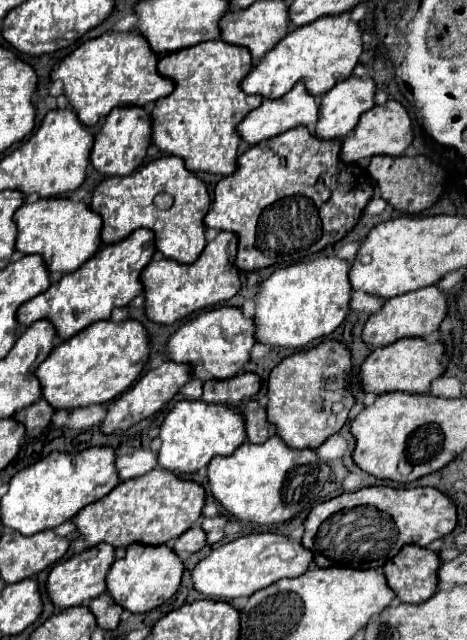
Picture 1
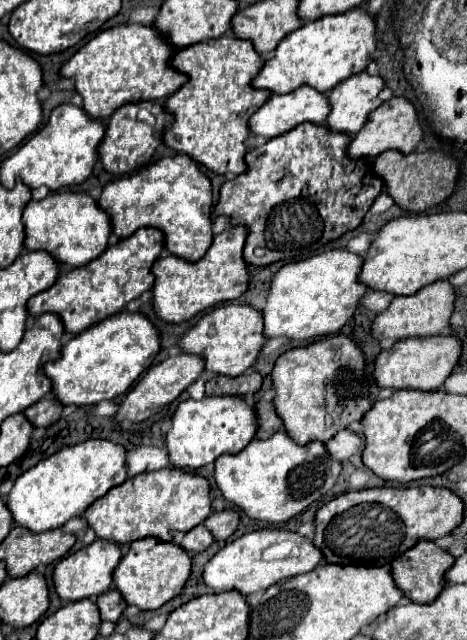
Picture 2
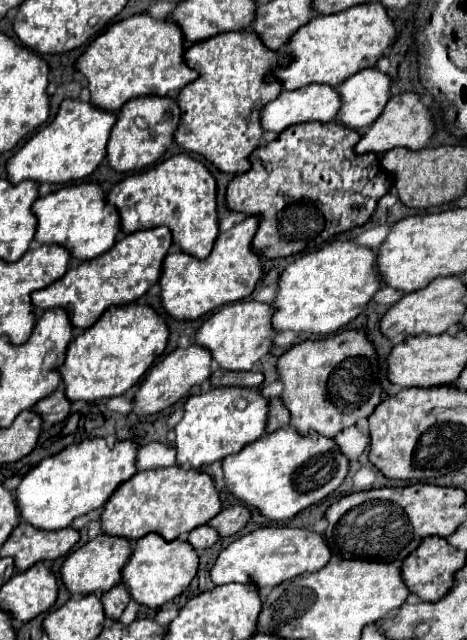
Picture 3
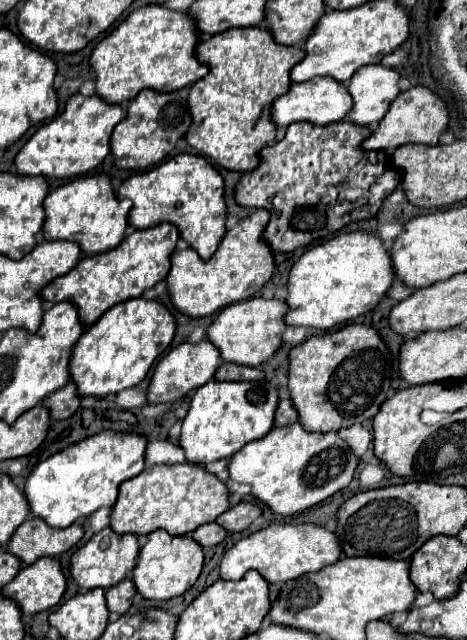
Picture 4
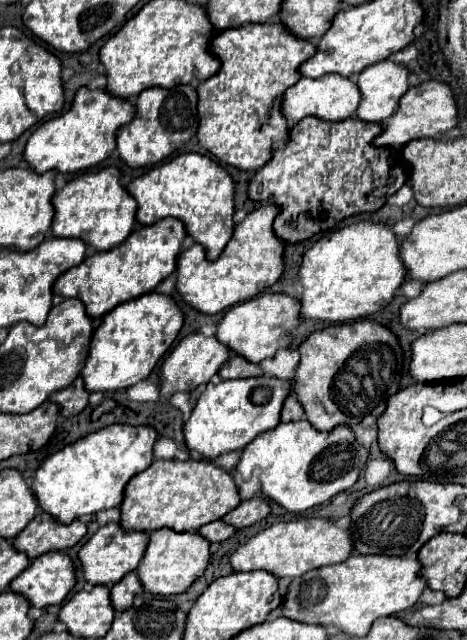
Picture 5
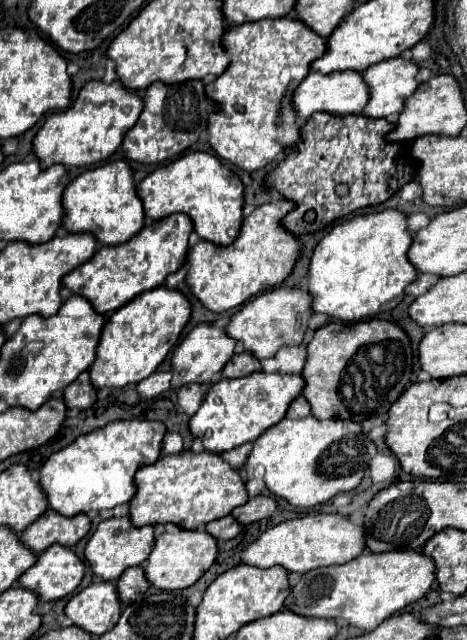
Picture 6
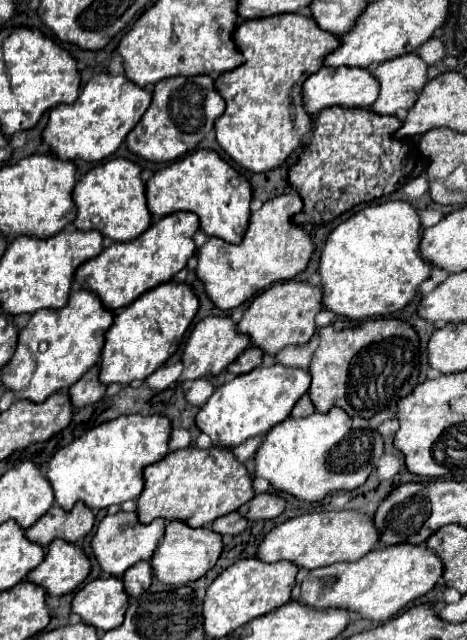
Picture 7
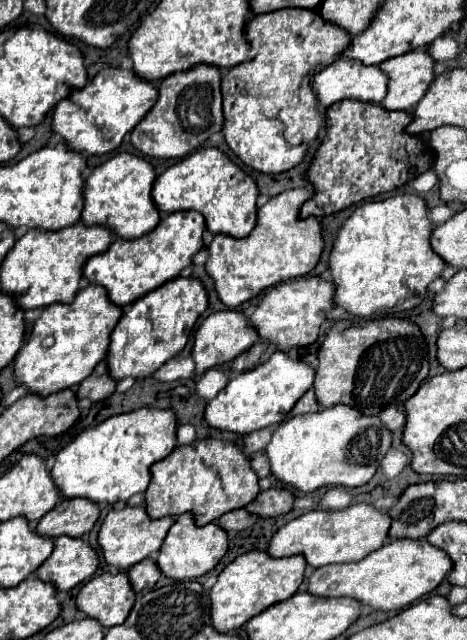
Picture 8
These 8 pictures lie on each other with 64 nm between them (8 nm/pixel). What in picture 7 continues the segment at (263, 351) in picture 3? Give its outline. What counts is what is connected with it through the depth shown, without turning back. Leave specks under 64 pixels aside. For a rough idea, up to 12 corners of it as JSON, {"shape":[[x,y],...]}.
{"shape":[[288,280],[264,290],[238,322],[278,354],[316,332],[320,286]]}

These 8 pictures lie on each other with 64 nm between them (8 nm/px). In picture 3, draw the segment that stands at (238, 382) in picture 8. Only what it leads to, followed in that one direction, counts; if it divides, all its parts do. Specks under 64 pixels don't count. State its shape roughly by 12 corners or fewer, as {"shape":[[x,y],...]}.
{"shape":[[208,388],[184,404],[178,464],[200,468],[266,434],[262,388]]}

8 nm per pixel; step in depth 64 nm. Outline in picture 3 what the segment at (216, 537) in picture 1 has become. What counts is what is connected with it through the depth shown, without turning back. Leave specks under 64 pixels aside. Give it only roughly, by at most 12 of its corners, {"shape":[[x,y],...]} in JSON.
{"shape":[[244,504],[224,508],[208,524],[220,536],[240,532],[250,510]]}

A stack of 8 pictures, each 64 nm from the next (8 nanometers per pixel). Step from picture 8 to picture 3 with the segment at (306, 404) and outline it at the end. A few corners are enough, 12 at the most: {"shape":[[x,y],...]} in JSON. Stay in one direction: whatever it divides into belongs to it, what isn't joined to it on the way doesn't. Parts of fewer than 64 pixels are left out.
{"shape":[[280,396],[272,398],[268,432],[290,424],[290,412]]}

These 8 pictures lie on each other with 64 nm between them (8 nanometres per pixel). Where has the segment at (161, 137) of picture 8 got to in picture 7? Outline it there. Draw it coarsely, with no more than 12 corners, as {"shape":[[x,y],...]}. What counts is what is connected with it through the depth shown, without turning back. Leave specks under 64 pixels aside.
{"shape":[[208,74],[160,80],[126,136],[144,160],[192,152],[224,114]]}

